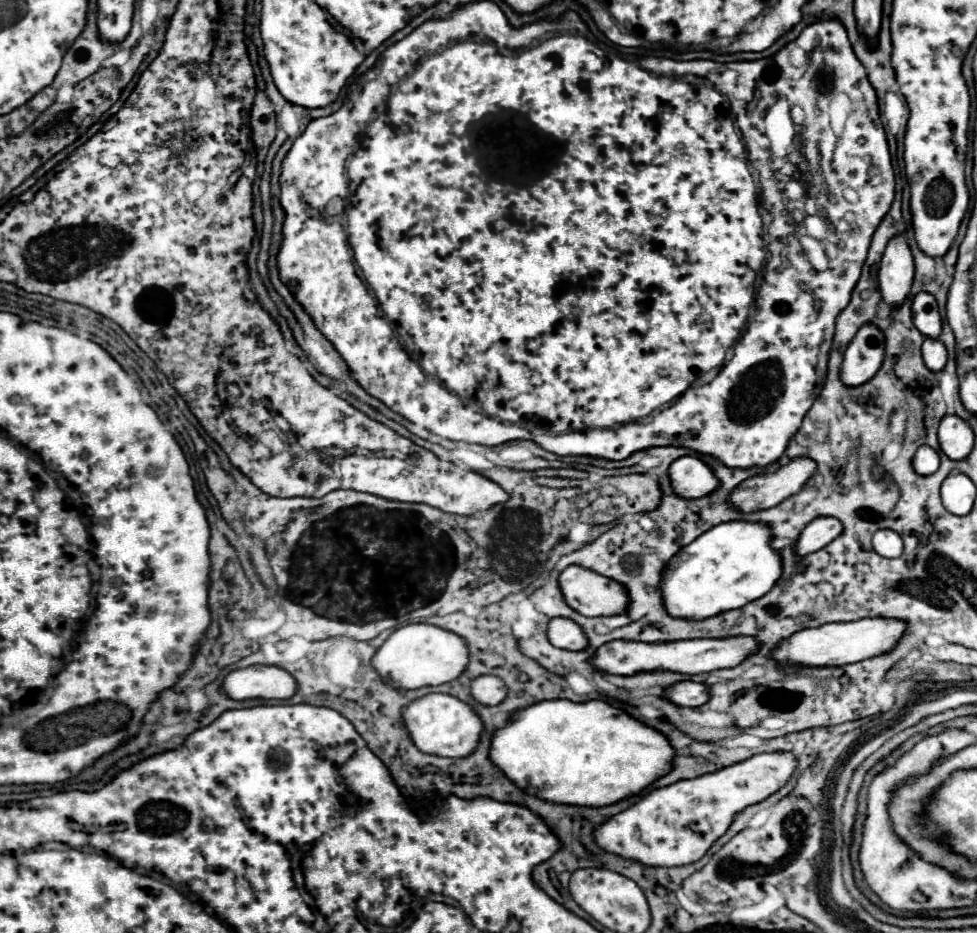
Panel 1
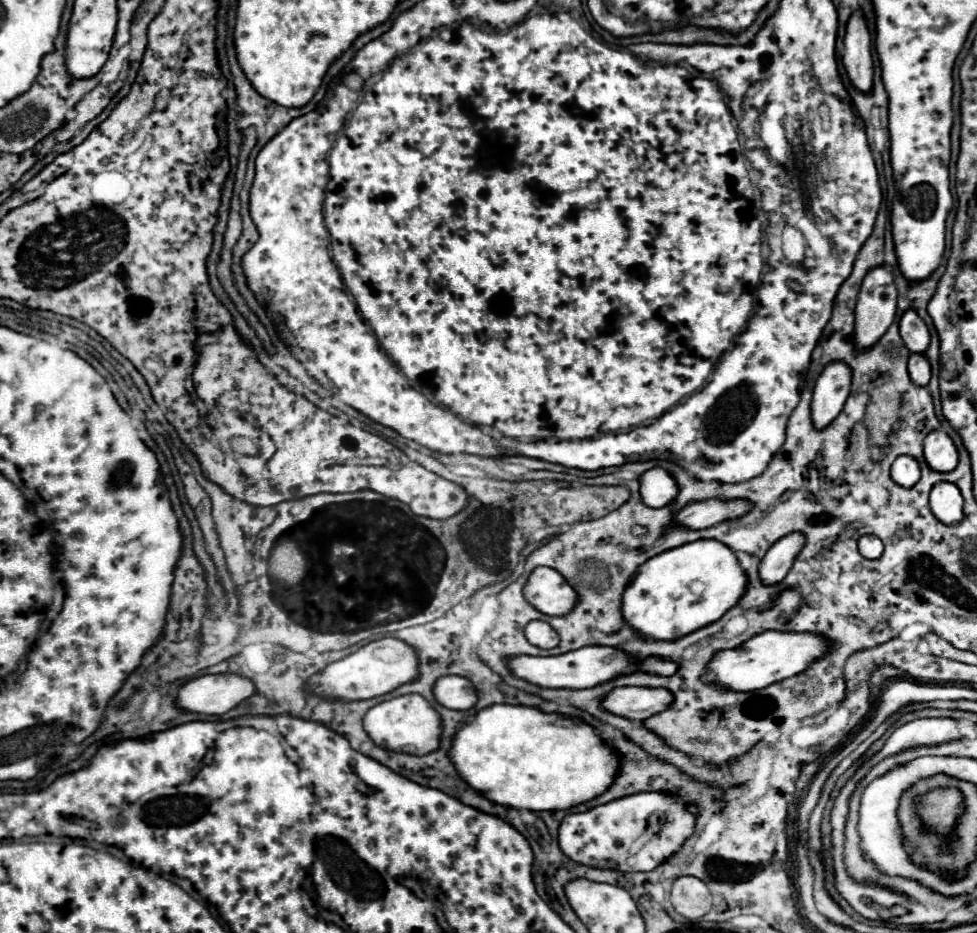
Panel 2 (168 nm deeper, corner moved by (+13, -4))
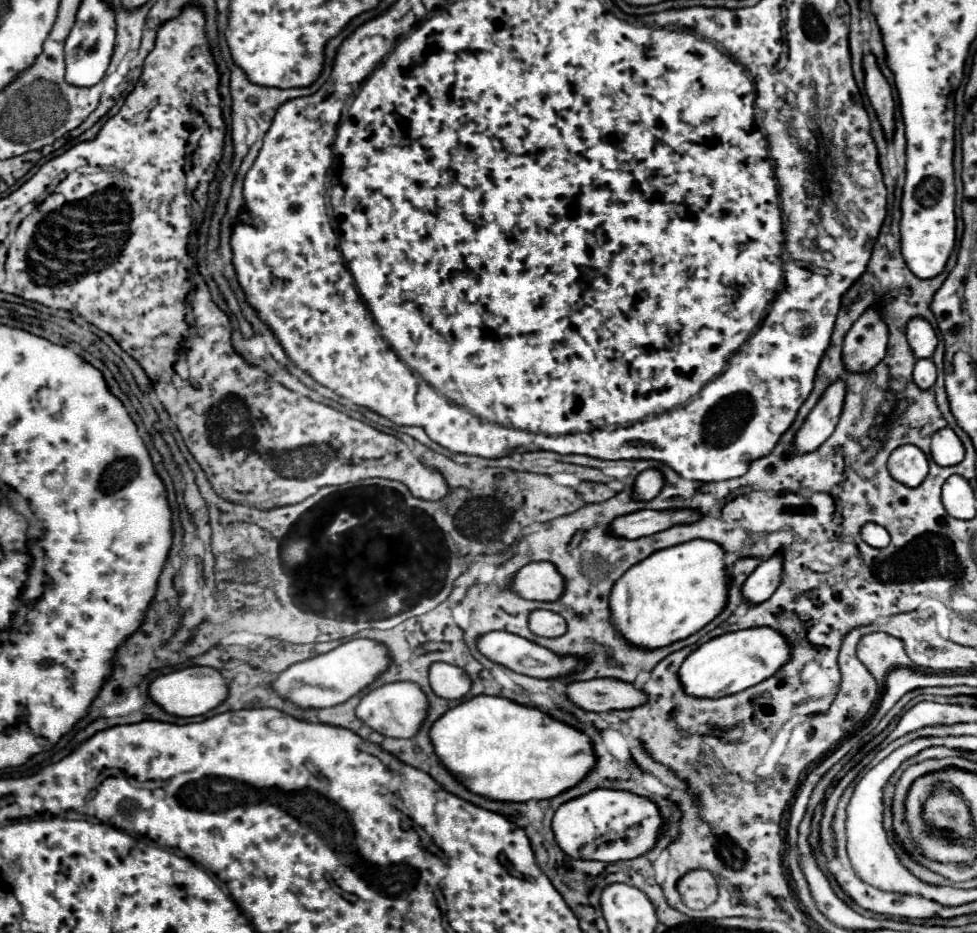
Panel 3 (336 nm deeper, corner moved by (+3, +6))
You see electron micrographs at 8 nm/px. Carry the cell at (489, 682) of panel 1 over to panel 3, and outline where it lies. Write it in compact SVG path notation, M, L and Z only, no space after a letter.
M433 663L429 669L429 685L437 697L461 699L471 689L471 679L455 665Z

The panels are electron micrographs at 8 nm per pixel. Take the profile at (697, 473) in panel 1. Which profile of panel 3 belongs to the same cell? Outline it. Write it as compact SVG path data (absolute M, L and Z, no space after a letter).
M647 469L637 475L631 497L635 501L651 501L663 487L663 475L657 469Z

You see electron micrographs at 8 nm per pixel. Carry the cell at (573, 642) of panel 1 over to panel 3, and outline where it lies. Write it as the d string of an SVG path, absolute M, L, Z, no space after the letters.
M535 609L529 615L529 629L537 637L561 637L567 631L567 623L561 615L545 609Z

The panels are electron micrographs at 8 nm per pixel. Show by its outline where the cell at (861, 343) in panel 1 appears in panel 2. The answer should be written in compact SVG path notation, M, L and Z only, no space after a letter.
M827 363L825 371L819 375L813 389L811 417L817 429L827 427L843 409L845 399L851 391L853 371L849 371L847 363Z

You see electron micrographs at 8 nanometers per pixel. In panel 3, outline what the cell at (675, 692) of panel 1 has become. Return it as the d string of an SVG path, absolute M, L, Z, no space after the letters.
M615 679L571 681L565 685L565 695L577 707L597 713L613 709L633 709L647 703L647 695L639 687Z

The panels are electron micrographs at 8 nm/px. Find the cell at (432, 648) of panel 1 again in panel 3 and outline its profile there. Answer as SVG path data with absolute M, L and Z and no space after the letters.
M353 639L349 643L339 645L337 649L317 655L313 659L295 663L287 667L283 673L279 673L273 681L271 687L279 697L285 701L291 701L299 709L323 709L323 707L333 707L339 705L353 695L357 695L363 687L367 687L381 671L385 671L391 663L391 657L387 649L381 643L369 641L369 639Z

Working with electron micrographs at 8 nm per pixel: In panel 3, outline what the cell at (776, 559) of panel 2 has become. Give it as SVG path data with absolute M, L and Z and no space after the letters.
M773 555L767 561L759 563L759 567L745 579L741 587L747 605L753 607L767 601L781 583L781 571L781 555Z

